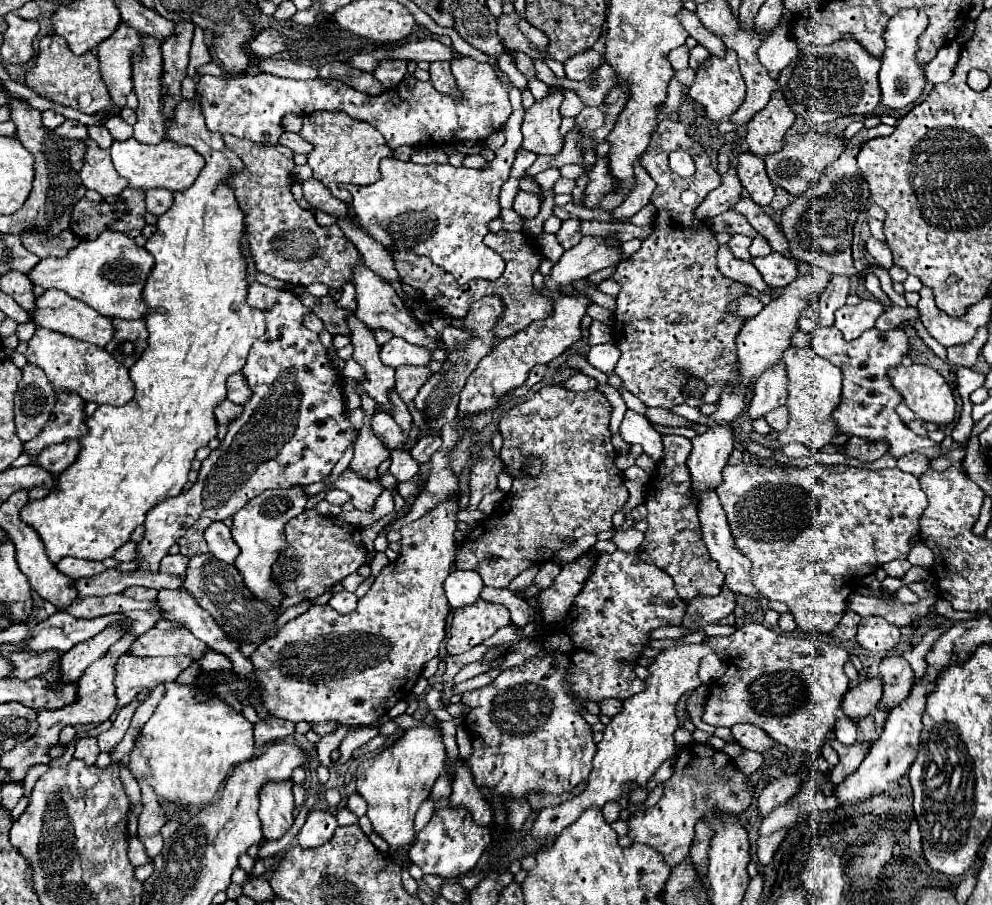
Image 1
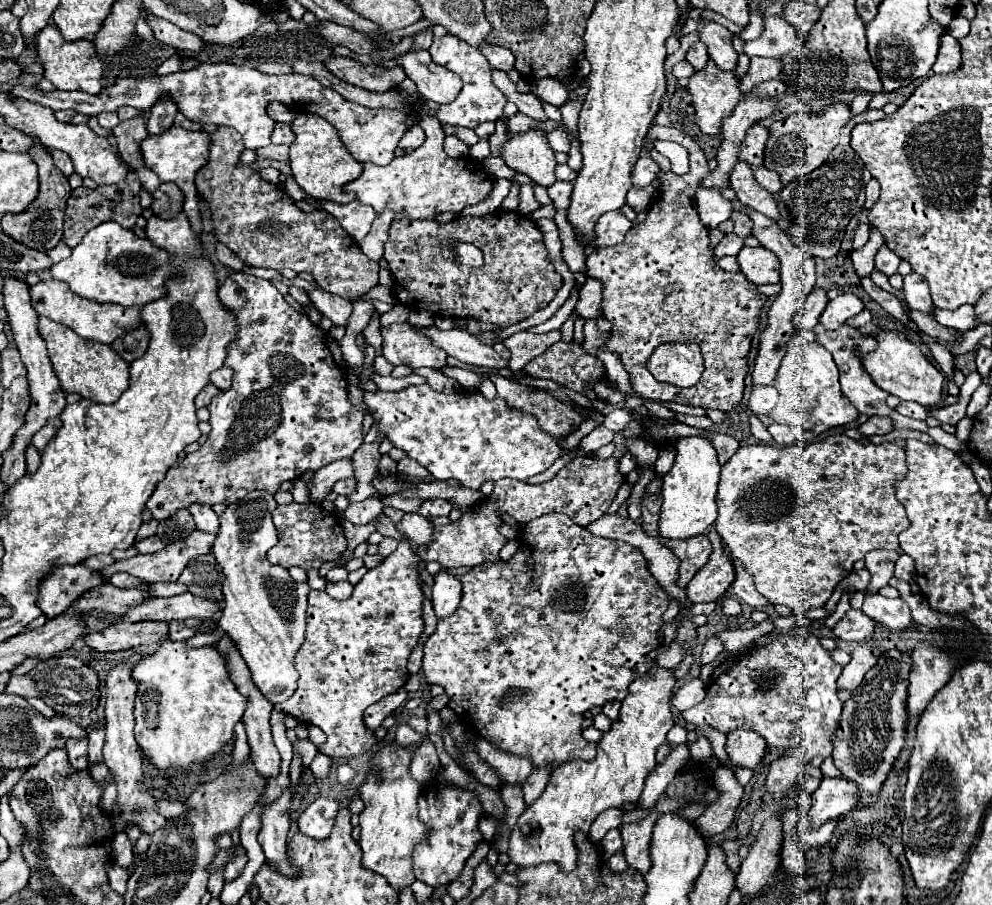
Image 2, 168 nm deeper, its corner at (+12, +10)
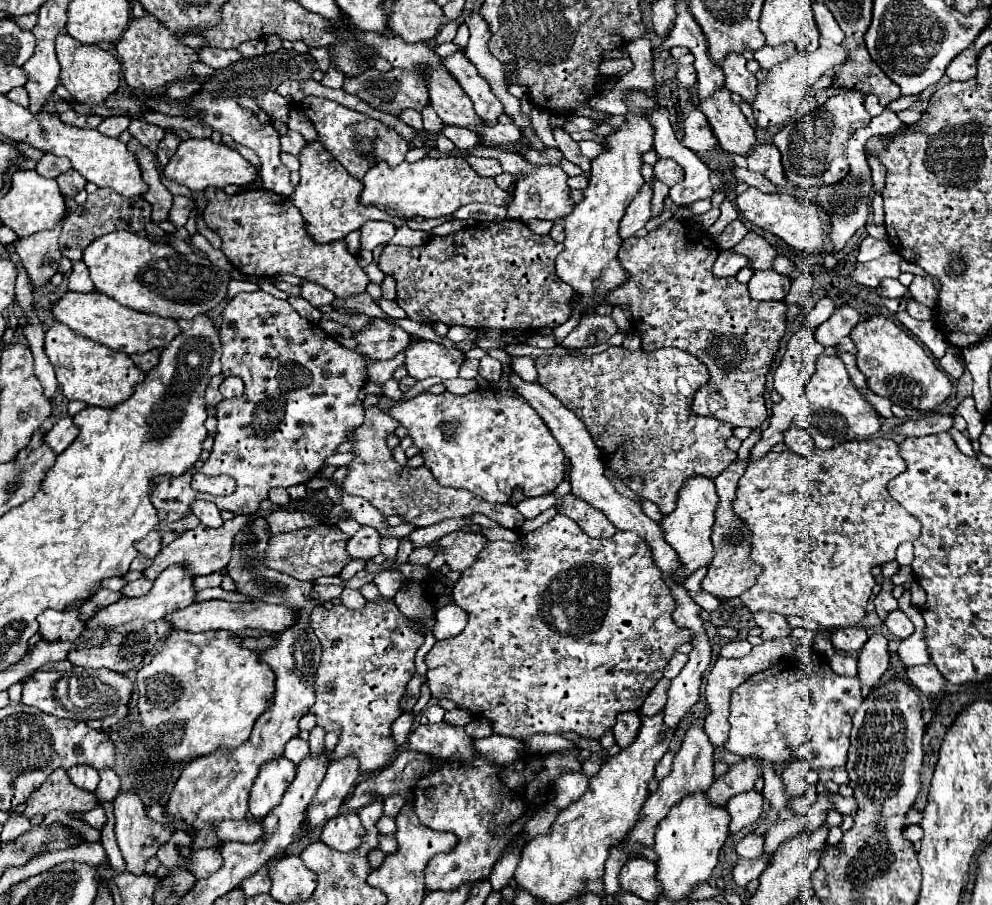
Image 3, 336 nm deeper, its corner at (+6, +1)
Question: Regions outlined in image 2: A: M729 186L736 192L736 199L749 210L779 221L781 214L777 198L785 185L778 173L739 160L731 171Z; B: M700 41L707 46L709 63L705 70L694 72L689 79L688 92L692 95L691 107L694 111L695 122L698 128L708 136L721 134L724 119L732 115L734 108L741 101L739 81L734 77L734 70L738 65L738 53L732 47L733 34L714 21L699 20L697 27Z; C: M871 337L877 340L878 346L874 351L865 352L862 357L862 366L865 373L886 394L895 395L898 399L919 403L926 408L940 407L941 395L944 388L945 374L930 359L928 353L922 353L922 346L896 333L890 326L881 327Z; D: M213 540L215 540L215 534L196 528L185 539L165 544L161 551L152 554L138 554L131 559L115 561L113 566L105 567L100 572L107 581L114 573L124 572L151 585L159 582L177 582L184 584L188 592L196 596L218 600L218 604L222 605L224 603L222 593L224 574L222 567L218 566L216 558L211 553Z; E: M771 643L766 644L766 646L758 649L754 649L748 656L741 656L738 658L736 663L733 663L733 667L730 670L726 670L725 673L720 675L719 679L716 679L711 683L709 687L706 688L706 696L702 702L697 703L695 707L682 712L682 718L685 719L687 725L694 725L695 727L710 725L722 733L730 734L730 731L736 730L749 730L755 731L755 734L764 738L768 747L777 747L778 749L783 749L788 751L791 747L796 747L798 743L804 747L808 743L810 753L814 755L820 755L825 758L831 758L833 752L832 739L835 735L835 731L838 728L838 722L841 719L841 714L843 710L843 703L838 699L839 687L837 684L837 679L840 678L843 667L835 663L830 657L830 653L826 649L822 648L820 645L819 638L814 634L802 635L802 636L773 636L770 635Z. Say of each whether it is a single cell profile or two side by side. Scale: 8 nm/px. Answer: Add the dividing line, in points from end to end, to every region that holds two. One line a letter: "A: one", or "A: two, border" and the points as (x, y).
A: two, border (752, 167), (753, 178), (777, 197)
B: two, border (709, 60), (711, 59), (722, 70), (731, 70), (733, 72)
C: one
D: two, border (210, 552), (193, 557), (181, 571), (176, 579), (177, 581)
E: one

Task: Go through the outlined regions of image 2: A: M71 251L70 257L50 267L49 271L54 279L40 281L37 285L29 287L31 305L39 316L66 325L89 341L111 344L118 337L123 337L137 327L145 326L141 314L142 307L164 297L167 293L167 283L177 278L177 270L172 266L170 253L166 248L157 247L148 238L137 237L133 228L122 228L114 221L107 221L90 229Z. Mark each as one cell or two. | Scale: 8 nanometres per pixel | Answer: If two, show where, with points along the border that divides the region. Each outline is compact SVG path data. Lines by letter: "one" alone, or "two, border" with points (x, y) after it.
A: two, border (54, 279), (62, 280), (71, 290), (86, 298), (141, 308)

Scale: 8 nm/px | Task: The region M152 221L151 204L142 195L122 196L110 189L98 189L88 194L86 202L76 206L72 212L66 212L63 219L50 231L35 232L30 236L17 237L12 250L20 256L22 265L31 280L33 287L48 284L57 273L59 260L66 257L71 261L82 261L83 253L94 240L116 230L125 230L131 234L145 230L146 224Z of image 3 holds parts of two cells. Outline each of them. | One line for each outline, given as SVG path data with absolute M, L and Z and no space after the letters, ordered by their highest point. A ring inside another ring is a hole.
M98 189L96 192L88 194L84 204L79 204L72 212L66 212L63 217L62 231L59 237L60 253L71 261L82 261L83 253L88 245L100 238L100 236L116 230L125 230L125 232L131 232L131 234L138 234L138 232L145 230L146 224L150 221L152 221L151 204L144 200L142 195L127 197L110 189Z
M63 219L50 231L35 232L13 241L12 250L20 256L34 288L48 284L57 273L59 260L63 257L59 246L62 225Z

